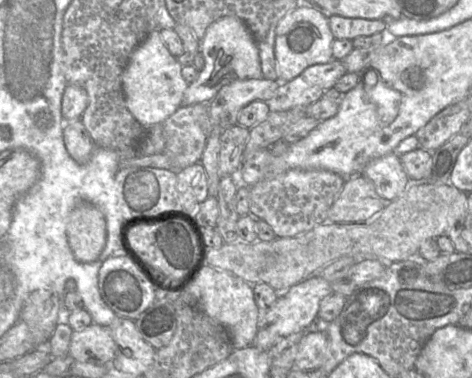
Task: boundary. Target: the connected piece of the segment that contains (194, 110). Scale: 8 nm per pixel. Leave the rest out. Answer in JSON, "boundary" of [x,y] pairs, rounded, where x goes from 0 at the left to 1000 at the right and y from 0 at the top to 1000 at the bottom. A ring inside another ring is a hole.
{"boundary":[[[432,272],[396,280],[383,278],[343,325],[350,362],[350,394],[345,405],[356,413],[360,429],[367,434],[367,450],[383,450],[424,429],[441,360],[422,328],[422,310],[436,294],[441,294],[441,275]]]}

